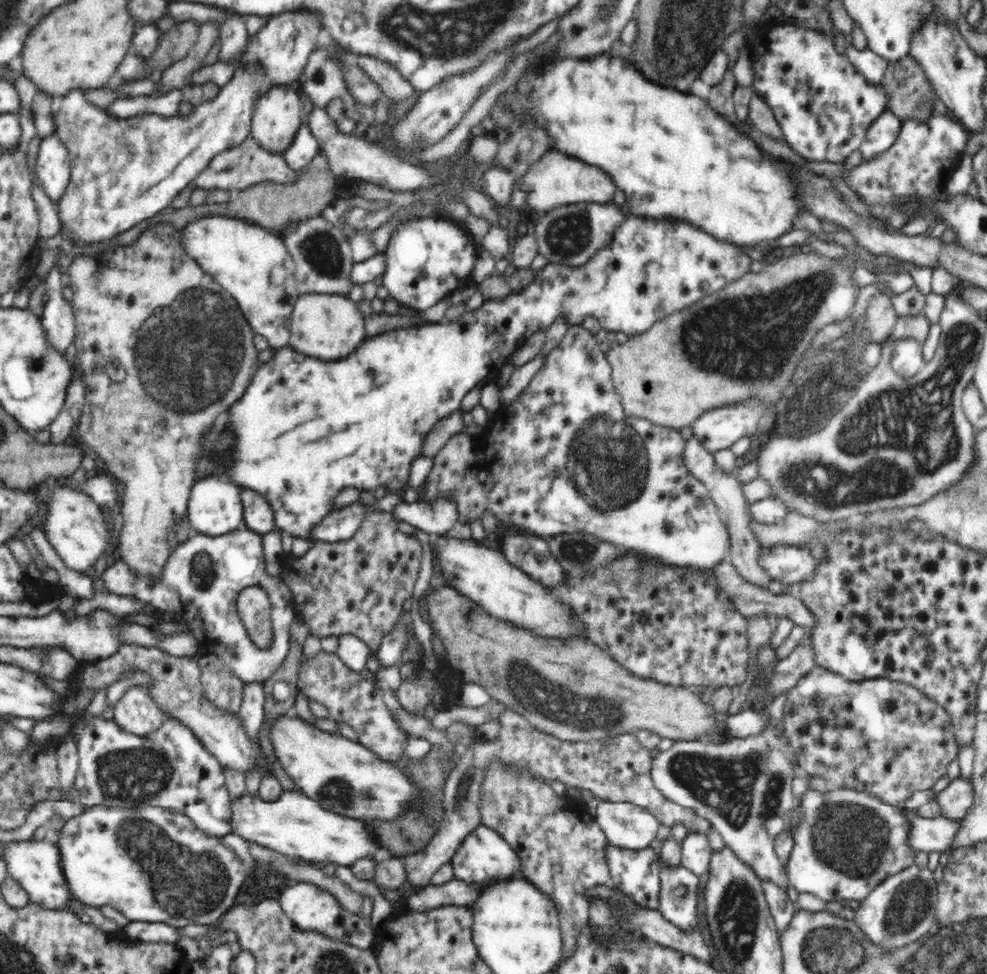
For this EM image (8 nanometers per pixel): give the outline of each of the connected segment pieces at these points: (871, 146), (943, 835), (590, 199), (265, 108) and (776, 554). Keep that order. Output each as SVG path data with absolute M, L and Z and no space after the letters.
M887 110L870 126L865 140L860 145L864 161L874 159L882 151L888 150L898 139L902 129L902 121L896 114Z
M945 816L916 818L912 822L910 845L915 852L941 852L951 848L954 837L961 827L961 820L950 820Z
M550 150L524 174L519 192L528 194L528 204L534 208L533 212L542 214L560 204L610 203L616 189L616 183L599 167Z
M267 87L254 106L250 136L256 139L264 150L282 154L292 144L298 128L303 124L300 118L303 108L300 96L292 87Z
M778 546L770 552L763 552L759 548L759 563L770 579L782 584L810 582L817 576L818 563L806 549Z

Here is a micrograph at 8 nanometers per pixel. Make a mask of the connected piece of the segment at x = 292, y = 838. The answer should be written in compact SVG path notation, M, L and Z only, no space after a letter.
M297 788L284 790L275 800L263 800L258 795L240 795L231 800L230 810L230 832L289 858L298 856L298 859L312 863L351 867L358 860L374 859L378 852L363 832L362 821L326 810Z

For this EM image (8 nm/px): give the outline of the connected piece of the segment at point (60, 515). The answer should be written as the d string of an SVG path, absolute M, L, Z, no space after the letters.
M64 484L58 485L62 485L62 488L54 488L52 496L48 498L48 516L46 516L46 522L44 522L46 536L48 536L50 544L54 544L54 550L58 552L58 556L64 564L70 570L76 570L76 572L84 574L84 571L88 570L90 566L94 566L96 560L108 550L108 546L112 546L116 542L116 538L114 538L112 528L109 528L110 525L102 513L102 509L100 509L100 505L96 504L90 495L74 490L73 487L64 486Z

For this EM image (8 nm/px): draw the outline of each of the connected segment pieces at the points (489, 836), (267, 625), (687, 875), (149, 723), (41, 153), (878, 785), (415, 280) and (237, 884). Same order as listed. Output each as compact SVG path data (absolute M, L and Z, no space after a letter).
M480 824L465 838L462 846L451 860L454 876L465 884L475 884L475 888L488 888L498 881L522 876L521 854L502 835L484 824Z
M258 584L242 590L237 598L237 612L254 644L270 649L273 625L269 592Z
M661 859L660 866L660 892L658 898L658 910L668 921L674 923L680 930L696 930L698 927L698 900L699 877L690 872L686 867L668 867Z
M128 688L114 706L113 720L122 732L146 737L160 728L163 715L142 688Z
M50 134L38 141L36 171L42 190L52 199L60 201L69 185L71 166L66 145L56 134Z
M816 665L798 684L787 692L784 705L784 730L795 760L802 773L826 778L829 766L844 768L844 782L835 787L852 787L881 799L884 803L900 805L919 790L931 789L946 774L952 760L958 756L953 720L943 706L934 702L924 692L902 682L890 682L886 678L850 682L840 674L834 674Z
M416 216L396 227L383 250L386 266L380 279L391 297L405 309L426 310L449 297L472 278L472 270L477 265L475 247L476 244L470 242L459 223Z
M92 806L86 807L82 814L66 820L66 823L60 830L57 838L60 855L60 867L65 886L70 887L70 893L74 899L79 900L88 907L100 908L101 906L111 906L122 913L132 922L163 922L176 928L182 928L188 925L209 925L214 926L218 918L222 918L227 908L234 906L234 901L240 888L244 886L247 872L244 862L230 848L222 843L222 837L210 837L194 824L186 816L180 813L171 812L170 809L162 809L159 806L145 806L140 809Z

